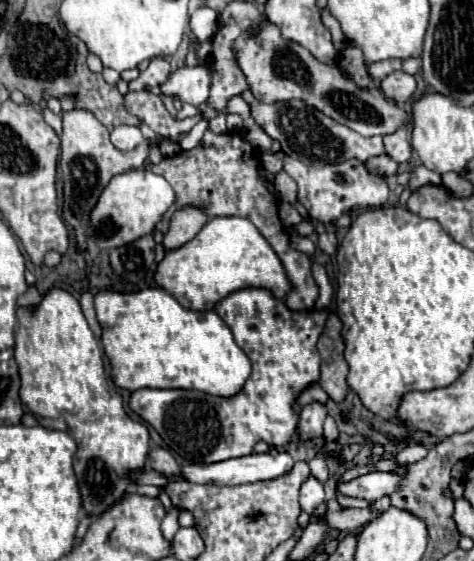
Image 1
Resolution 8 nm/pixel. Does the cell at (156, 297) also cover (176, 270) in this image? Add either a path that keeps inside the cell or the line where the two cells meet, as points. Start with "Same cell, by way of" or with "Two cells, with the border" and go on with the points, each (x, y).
Two cells, with the border (158, 287), (162, 287), (166, 292), (169, 292), (188, 310), (196, 312), (215, 310)

